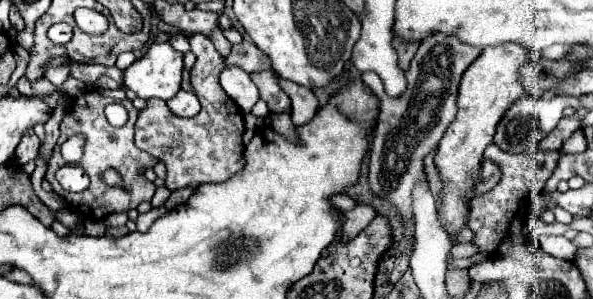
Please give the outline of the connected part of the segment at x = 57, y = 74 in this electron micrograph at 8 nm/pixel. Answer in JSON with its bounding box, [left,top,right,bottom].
[45,64,69,88]

